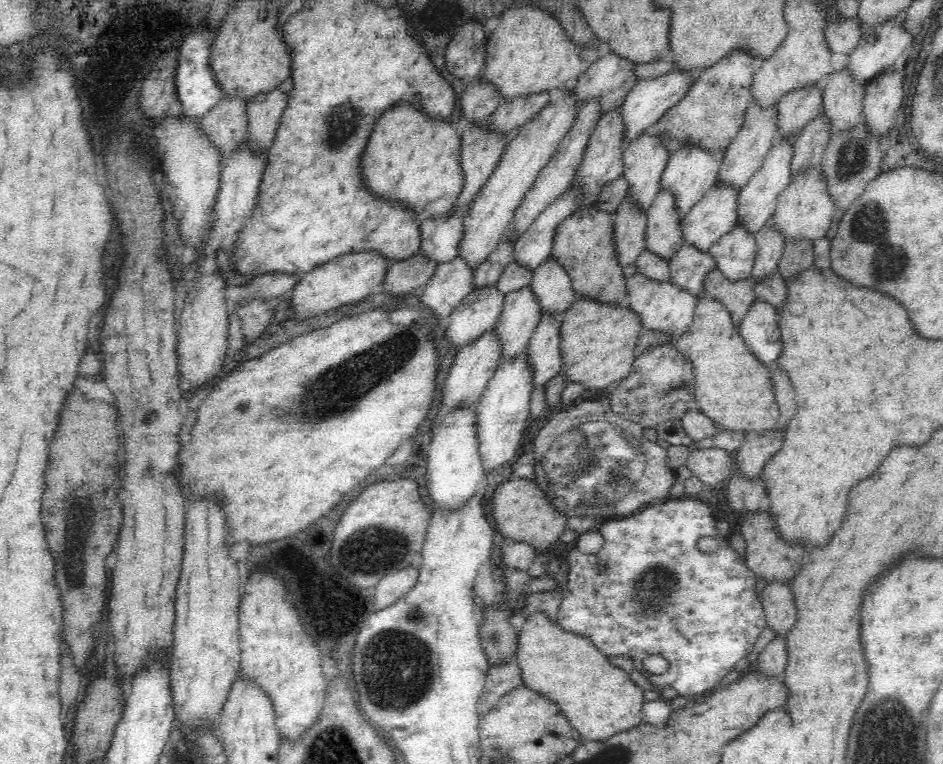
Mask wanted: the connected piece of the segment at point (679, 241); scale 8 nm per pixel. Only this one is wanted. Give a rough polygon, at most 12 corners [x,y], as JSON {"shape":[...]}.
{"shape":[[674,191],[647,208],[646,249],[670,260],[684,244]]}

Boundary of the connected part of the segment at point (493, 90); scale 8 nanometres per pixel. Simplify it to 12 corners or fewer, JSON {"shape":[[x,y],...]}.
{"shape":[[469,82],[461,94],[467,124],[486,121],[502,102],[494,83]]}

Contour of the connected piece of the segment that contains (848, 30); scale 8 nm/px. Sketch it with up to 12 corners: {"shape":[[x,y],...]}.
{"shape":[[836,17],[824,28],[835,56],[858,46],[863,27],[858,17]]}

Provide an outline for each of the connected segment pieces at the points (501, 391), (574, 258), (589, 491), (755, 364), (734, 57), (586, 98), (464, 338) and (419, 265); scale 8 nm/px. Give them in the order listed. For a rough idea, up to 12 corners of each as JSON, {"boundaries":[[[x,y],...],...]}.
{"boundaries":[[[528,349],[501,362],[476,406],[483,472],[516,455],[533,390]],[[581,205],[550,255],[576,297],[624,303],[614,214]],[[607,394],[547,419],[533,480],[567,518],[670,497],[666,446]],[[702,296],[676,347],[719,429],[774,429],[770,368]],[[726,54],[653,125],[672,154],[727,148],[753,98],[754,58]],[[614,52],[598,58],[572,83],[584,106],[601,114],[622,107],[639,81],[633,60]],[[496,285],[477,287],[451,312],[444,336],[457,350],[495,328]],[[422,252],[394,261],[382,292],[417,293],[438,265]]]}

